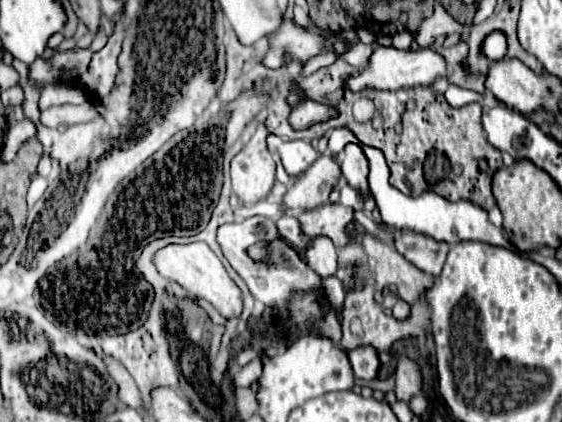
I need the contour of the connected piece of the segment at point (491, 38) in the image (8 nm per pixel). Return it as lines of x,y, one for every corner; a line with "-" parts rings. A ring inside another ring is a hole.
498,31
488,35
486,41
484,41
484,53
490,61
504,59
506,57
506,39
504,39
504,35
498,33

